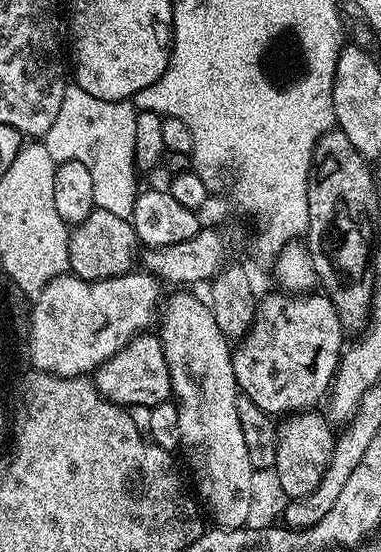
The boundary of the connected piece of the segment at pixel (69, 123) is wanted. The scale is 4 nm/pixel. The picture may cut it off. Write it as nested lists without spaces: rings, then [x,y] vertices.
[[[67,86],[64,90],[64,102],[60,102],[60,114],[56,114],[56,122],[47,130],[44,143],[48,154],[58,163],[81,162],[92,173],[92,194],[94,207],[108,210],[108,214],[116,214],[119,218],[130,219],[134,203],[140,191],[139,177],[134,167],[134,151],[136,150],[136,118],[138,112],[130,100],[105,100],[92,98],[88,90],[77,86]]]

